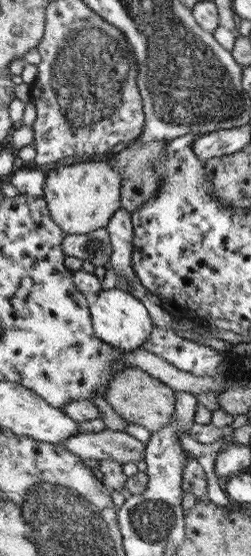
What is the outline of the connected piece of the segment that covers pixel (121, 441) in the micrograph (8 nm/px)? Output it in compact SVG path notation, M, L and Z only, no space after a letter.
M104 429L102 432L74 434L60 442L66 451L90 460L112 460L120 465L133 462L135 465L144 458L145 443L124 433Z

